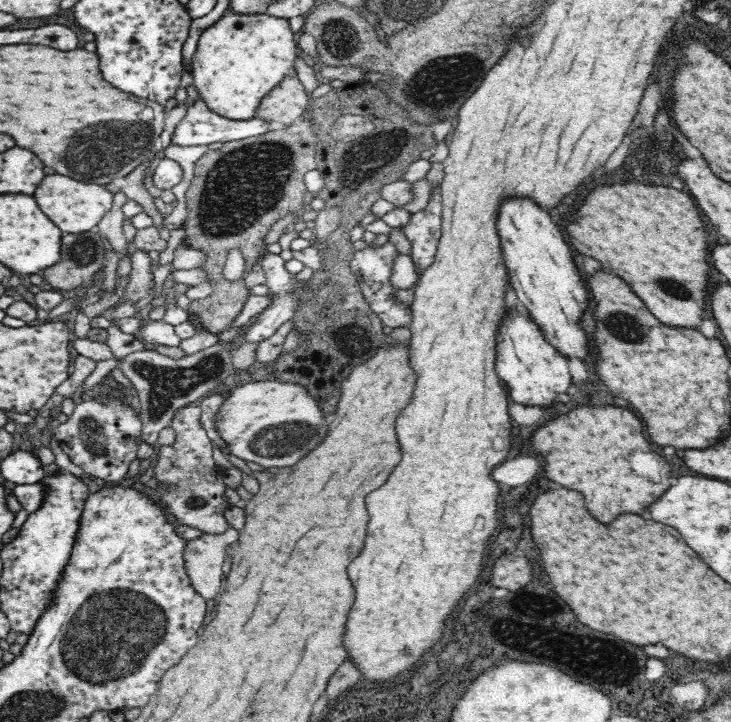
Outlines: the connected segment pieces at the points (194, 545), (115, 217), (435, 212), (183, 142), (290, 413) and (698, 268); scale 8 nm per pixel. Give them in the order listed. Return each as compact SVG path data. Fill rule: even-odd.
M238 530L206 534L189 540L184 551L184 568L194 590L206 600L214 598L222 582L222 564L228 548L238 540Z
M120 190L112 196L112 208L102 217L97 224L96 229L100 236L107 238L111 248L120 254L120 257L130 256L124 231L122 231L122 222L125 219L122 213L122 206L127 202L126 195Z
M436 186L426 208L412 213L408 224L400 228L400 232L410 241L410 257L420 272L434 262L441 237L441 210L440 186Z
M201 98L187 103L188 112L175 127L172 146L206 146L214 142L227 143L266 134L278 125L262 119L234 121L216 115Z
M276 379L252 380L228 392L215 420L217 433L226 442L228 452L265 469L296 464L316 448L328 432L328 422L306 388Z
M624 182L598 186L572 214L572 220L582 222L582 226L574 226L574 223L566 226L568 238L580 253L598 260L604 270L627 282L660 322L676 328L698 329L706 314L706 296L710 294L708 246L711 242L708 242L703 217L692 196L676 188L652 184Z

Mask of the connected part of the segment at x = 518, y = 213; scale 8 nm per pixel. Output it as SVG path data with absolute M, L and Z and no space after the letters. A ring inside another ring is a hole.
M530 198L504 199L499 208L496 228L509 284L529 310L534 323L542 329L548 343L566 359L588 358L592 354L588 336L578 325L580 316L586 312L590 302L588 290L572 260L570 246L558 226L552 222L552 216Z

